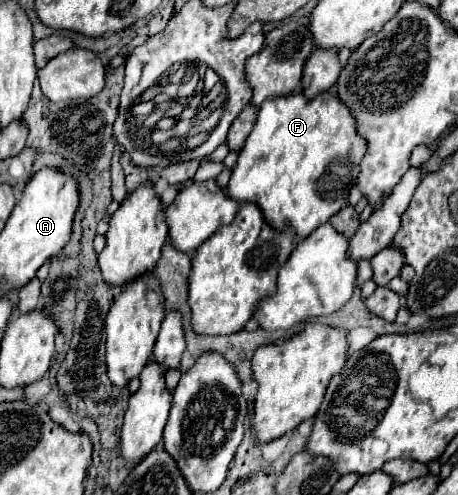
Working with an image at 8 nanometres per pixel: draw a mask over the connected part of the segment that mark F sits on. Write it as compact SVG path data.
M302 90L270 98L260 106L256 126L240 150L226 192L238 202L258 204L274 228L290 222L296 238L302 240L346 206L366 148L354 114L336 92L322 92L312 100Z

